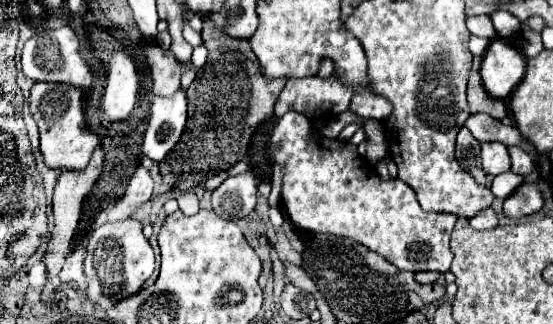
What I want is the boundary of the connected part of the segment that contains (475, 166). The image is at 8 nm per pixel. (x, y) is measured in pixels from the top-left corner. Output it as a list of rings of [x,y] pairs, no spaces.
[[[462,127],[456,139],[456,161],[464,171],[468,171],[478,183],[486,183],[486,173],[480,163],[480,141],[472,137],[472,133]]]

